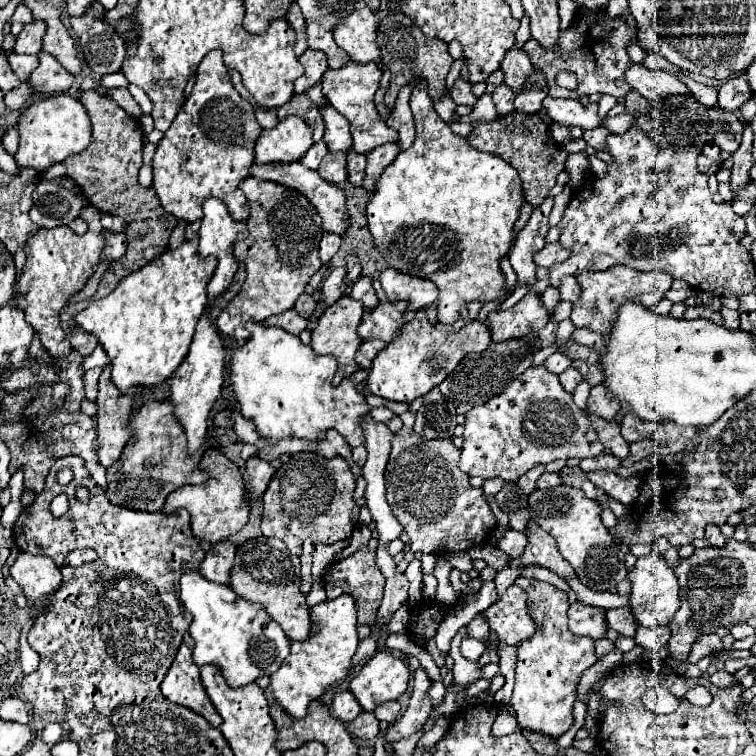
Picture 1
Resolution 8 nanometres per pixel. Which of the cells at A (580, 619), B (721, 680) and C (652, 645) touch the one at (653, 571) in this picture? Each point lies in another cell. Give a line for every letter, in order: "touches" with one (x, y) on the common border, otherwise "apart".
A: apart
B: apart
C: touches (652, 626)

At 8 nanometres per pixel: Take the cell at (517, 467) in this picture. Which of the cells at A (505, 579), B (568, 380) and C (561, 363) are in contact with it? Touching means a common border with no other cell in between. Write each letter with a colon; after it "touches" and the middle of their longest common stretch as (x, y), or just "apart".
A: apart
B: touches (562, 386)
C: touches (550, 370)

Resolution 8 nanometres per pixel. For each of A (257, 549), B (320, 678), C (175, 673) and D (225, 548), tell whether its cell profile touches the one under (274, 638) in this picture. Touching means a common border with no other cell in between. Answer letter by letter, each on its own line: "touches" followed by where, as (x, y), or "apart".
A: touches (264, 611)
B: touches (283, 659)
C: touches (192, 650)
D: touches (212, 581)

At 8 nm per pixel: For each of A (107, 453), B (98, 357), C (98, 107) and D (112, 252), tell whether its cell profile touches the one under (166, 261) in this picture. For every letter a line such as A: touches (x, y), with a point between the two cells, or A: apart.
A: touches (114, 382)
B: touches (106, 352)
C: touches (140, 268)
D: apart

